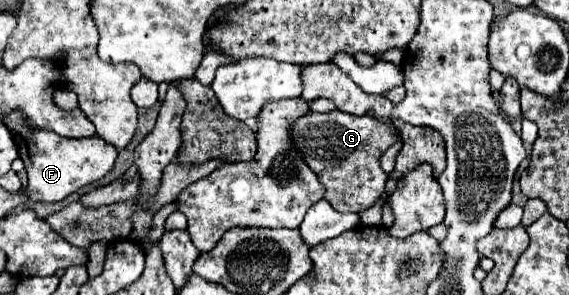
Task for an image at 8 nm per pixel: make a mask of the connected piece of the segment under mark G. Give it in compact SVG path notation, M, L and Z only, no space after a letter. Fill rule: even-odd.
M342 110L318 114L308 112L292 126L292 140L306 164L318 174L326 188L324 198L338 212L364 212L384 194L388 174L380 166L382 154L396 142L394 126L370 116L354 116Z

